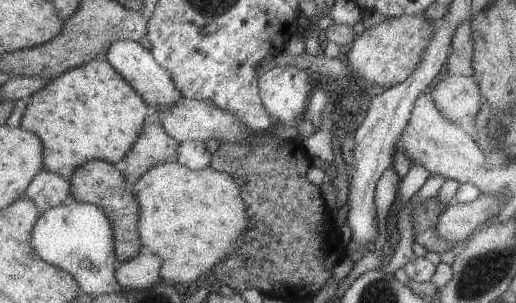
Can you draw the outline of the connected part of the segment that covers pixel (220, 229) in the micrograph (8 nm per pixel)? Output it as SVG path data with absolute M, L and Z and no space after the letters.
M176 162L161 163L147 169L130 186L130 189L139 207L137 223L135 223L139 243L144 250L161 259L159 277L162 283L195 281L201 273L211 269L215 263L235 253L239 239L247 231L246 209L239 197L239 189L235 181L224 172L217 172L209 167L188 169Z

